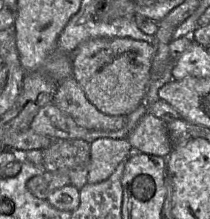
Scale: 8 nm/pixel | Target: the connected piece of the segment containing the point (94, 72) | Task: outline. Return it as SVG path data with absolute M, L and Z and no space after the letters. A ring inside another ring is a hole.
M96 38L81 43L72 53L73 77L87 100L107 116L127 117L141 104L150 82L154 47L130 38Z

